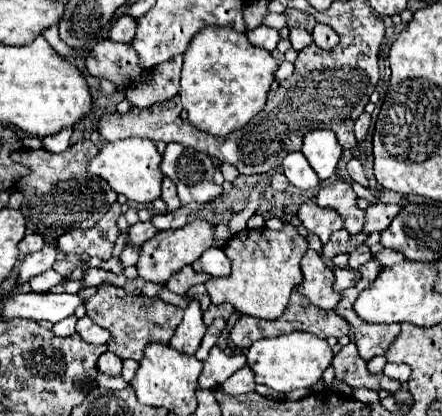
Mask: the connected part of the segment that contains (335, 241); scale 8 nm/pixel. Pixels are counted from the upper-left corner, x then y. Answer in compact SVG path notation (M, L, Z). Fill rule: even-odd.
M342 229L342 231L336 231L332 237L330 237L330 241L324 245L324 257L326 259L332 259L334 255L338 255L338 253L350 253L352 249L356 249L356 239L346 231L346 229Z

